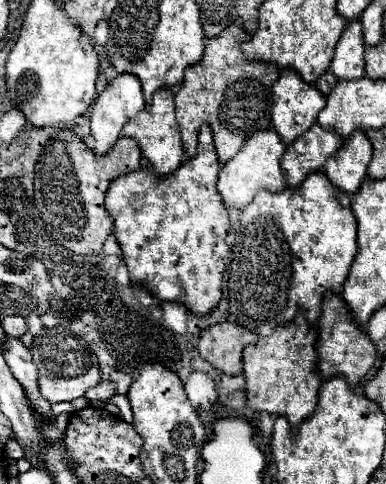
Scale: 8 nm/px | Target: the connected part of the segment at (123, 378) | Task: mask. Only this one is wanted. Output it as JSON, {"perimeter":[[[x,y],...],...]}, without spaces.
{"perimeter":[[[116,370],[110,372],[110,380],[118,384],[118,392],[120,392],[120,394],[126,394],[128,388],[130,388],[130,382],[132,382],[132,378],[130,378],[128,374],[124,374],[124,372],[116,372]]]}

